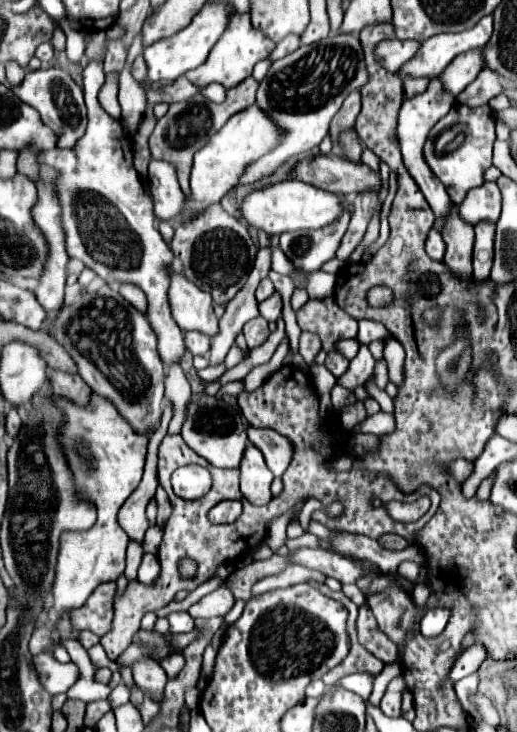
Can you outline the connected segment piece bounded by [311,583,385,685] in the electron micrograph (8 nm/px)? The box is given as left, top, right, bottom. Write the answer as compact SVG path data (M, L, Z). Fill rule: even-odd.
M311 583L313 587L317 587L323 595L343 603L343 607L349 611L349 619L347 619L347 627L349 627L349 639L351 639L351 651L349 655L345 657L345 661L341 661L337 667L333 667L329 673L323 675L323 683L325 685L333 685L335 681L339 681L341 677L345 675L353 675L353 673L369 673L373 677L377 677L385 663L381 659L377 659L373 653L369 653L365 647L361 647L359 643L359 637L357 637L357 627L355 627L355 621L357 621L357 605L347 599L343 595L343 591L331 591L327 585L317 585L317 583Z

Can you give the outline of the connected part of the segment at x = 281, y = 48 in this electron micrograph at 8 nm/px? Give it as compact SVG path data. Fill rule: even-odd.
M287 35L287 37L275 47L275 51L273 51L267 59L269 59L269 61L277 61L277 59L293 53L297 47L299 47L299 35Z

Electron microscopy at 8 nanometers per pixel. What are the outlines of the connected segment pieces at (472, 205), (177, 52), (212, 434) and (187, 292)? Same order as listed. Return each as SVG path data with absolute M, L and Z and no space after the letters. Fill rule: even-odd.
M483 183L481 187L475 187L459 205L459 217L473 227L481 221L497 223L499 213L501 213L501 193L497 183Z
M221 3L205 5L193 17L193 21L185 29L181 29L177 35L169 37L169 39L161 39L161 41L153 43L153 47L147 47L143 51L143 57L145 57L145 63L147 63L147 81L149 83L159 81L159 79L175 81L177 77L185 75L189 69L199 67L207 59L207 55L209 55L211 47L215 45L215 41L225 31L225 23L229 21L229 11L233 11L231 5L221 5Z
M201 393L189 401L185 407L185 421L181 427L181 437L197 455L207 459L213 467L219 469L239 469L239 463L243 459L245 441L247 441L247 429L243 415L227 405L221 397Z
M171 273L169 301L173 319L183 331L199 331L207 337L219 333L219 319L213 313L213 301L209 293L203 293L197 285L189 283L183 275Z

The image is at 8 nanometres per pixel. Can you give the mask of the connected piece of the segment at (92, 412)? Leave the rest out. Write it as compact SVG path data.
M91 395L91 405L81 409L73 407L73 403L65 403L65 399L57 399L57 405L63 409L67 423L61 431L61 443L65 449L65 457L69 459L69 467L87 493L87 497L97 507L97 523L89 531L77 531L65 535L61 539L61 551L57 561L57 579L53 585L53 607L49 609L49 619L45 625L37 627L29 649L33 655L51 651L51 655L69 663L71 657L63 643L53 643L53 635L57 631L57 623L63 613L79 609L93 589L107 581L117 581L125 571L125 549L129 543L127 533L117 523L117 513L127 497L137 489L143 477L143 465L147 455L147 439L141 435L133 435L133 429L117 415L117 409L99 395Z

